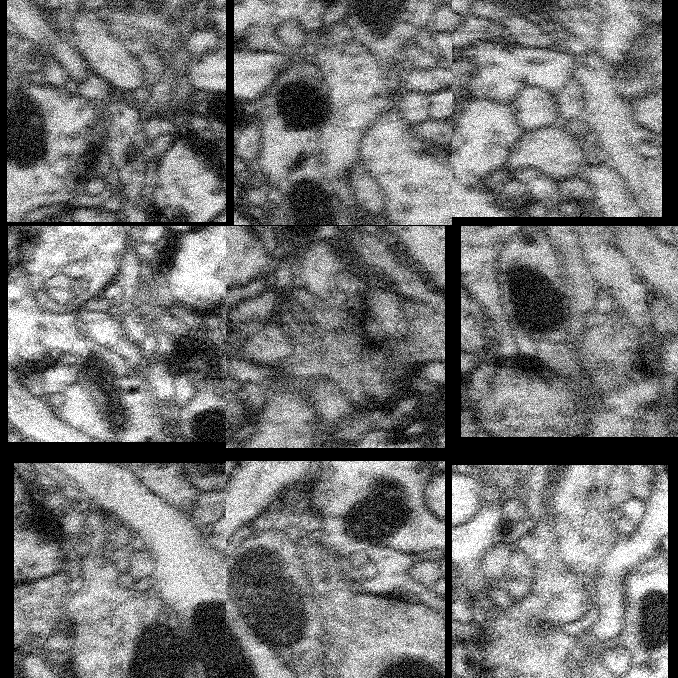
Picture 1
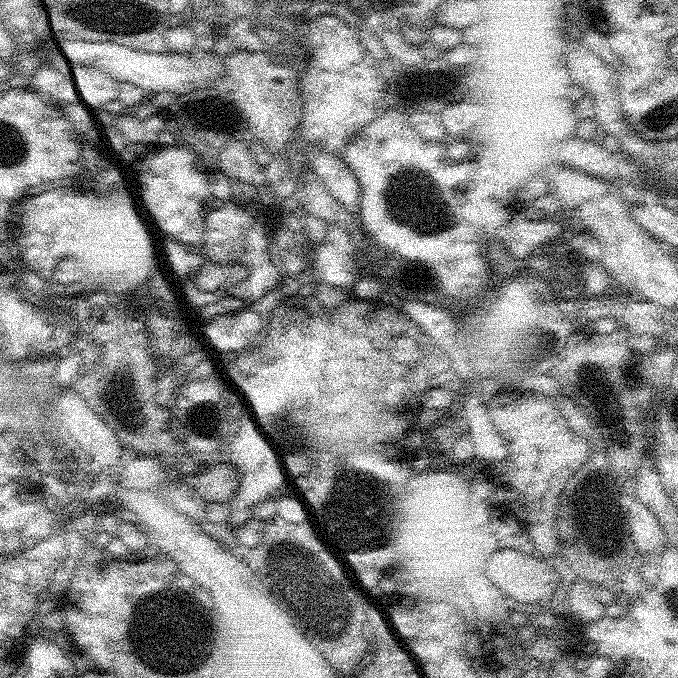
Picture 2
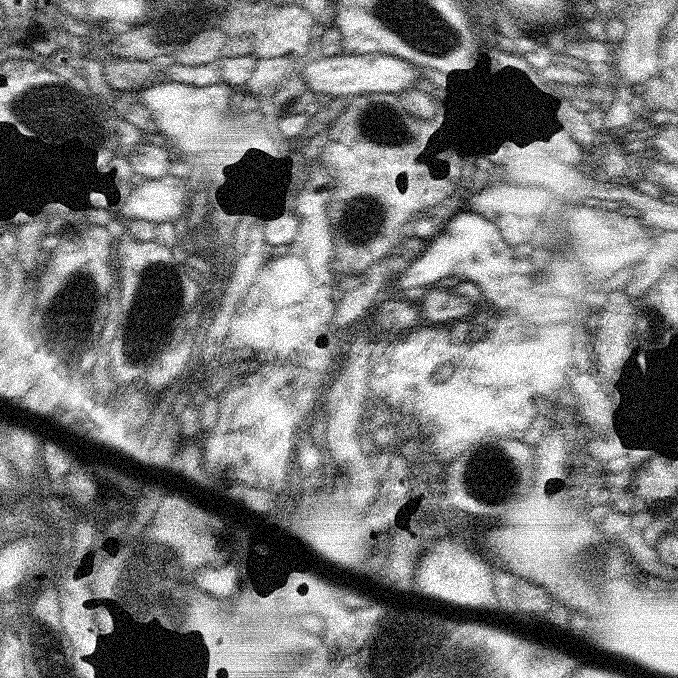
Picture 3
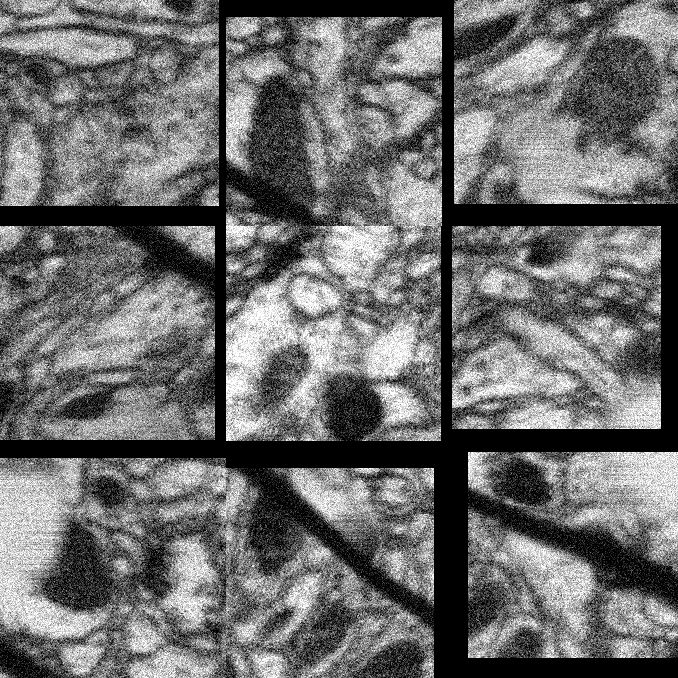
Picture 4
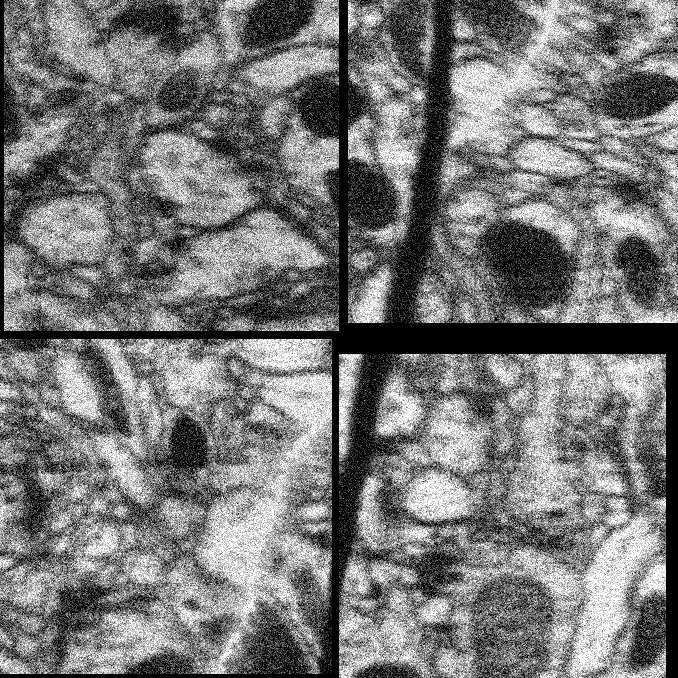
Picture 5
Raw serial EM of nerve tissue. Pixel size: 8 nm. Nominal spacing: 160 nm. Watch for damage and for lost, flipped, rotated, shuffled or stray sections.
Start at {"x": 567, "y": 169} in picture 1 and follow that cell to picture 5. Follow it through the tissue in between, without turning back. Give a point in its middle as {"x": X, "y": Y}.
{"x": 543, "y": 157}

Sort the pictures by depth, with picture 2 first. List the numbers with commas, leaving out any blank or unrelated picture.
2, 1, 5, 3, 4

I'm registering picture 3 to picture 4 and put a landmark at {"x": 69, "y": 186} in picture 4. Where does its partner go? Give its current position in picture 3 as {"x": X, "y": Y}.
{"x": 308, "y": 196}

